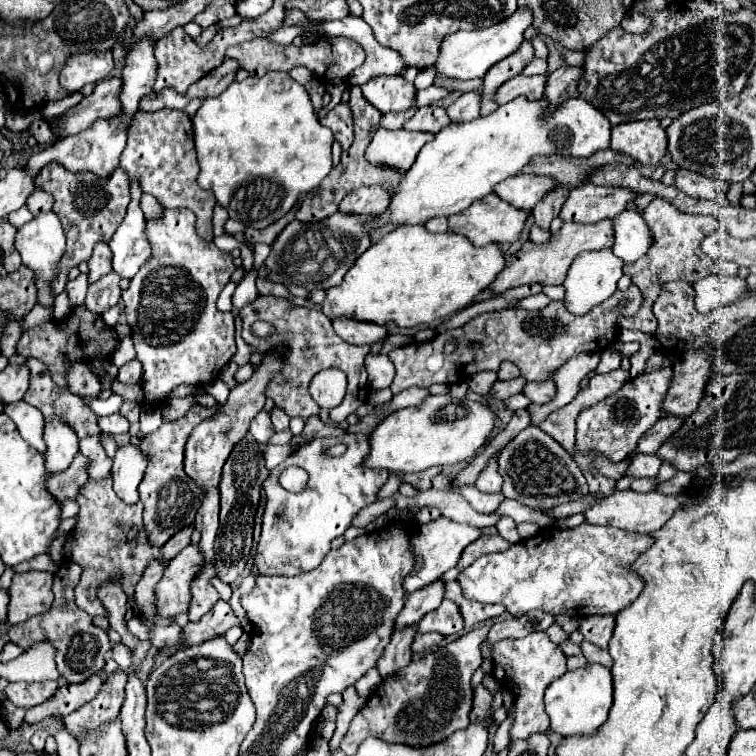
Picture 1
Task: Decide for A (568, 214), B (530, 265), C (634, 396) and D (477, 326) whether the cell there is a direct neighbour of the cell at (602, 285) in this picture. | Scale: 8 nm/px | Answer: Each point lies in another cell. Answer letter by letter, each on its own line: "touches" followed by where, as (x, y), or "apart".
A: apart
B: touches (582, 253)
C: apart
D: touches (585, 312)

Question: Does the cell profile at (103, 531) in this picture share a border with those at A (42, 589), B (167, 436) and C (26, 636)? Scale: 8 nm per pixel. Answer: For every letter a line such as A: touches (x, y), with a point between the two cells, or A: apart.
A: apart
B: touches (143, 528)
C: touches (75, 586)

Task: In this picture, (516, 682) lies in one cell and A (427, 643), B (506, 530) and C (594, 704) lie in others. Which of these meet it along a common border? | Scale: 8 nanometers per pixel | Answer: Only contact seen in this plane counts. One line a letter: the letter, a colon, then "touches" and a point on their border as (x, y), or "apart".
A: apart
B: apart
C: touches (544, 699)

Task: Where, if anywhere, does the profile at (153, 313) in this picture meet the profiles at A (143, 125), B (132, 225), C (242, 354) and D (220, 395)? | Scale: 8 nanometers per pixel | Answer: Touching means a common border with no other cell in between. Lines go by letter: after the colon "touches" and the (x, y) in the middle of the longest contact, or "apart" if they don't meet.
A: touches (195, 217)
B: touches (150, 249)
C: touches (234, 339)
D: touches (210, 381)

